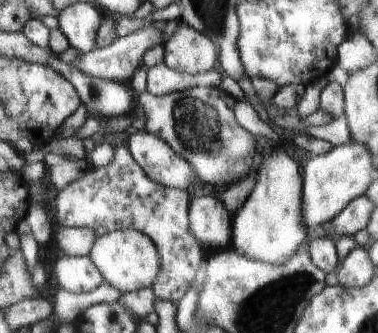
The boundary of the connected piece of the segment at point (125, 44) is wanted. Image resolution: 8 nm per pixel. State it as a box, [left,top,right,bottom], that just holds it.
[76,24,163,84]

